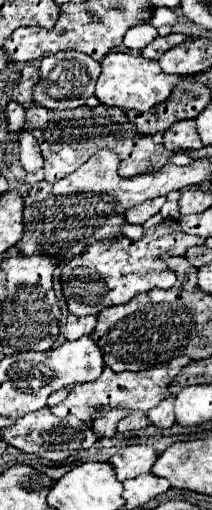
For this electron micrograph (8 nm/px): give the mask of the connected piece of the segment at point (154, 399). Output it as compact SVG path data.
M180 356L158 368L148 368L142 372L120 372L120 374L112 372L110 368L104 368L104 372L100 374L98 380L72 386L68 398L64 402L52 406L52 414L58 418L72 414L72 416L80 418L82 422L92 422L92 420L104 416L112 408L130 408L130 410L148 412L150 408L158 406L168 396L168 382L172 382L172 378L180 372L180 368L188 366L190 362L192 360L188 356Z

